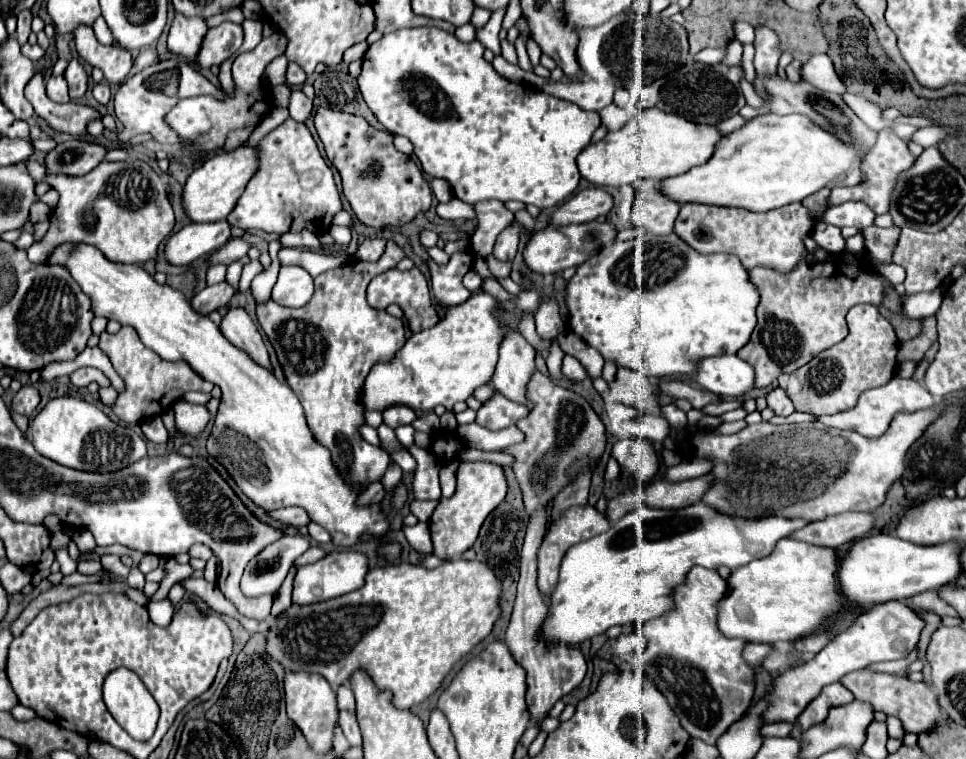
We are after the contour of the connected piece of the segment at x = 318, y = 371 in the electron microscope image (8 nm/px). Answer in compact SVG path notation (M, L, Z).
M388 240L385 252L377 262L351 258L345 266L319 274L315 292L305 306L287 308L279 304L263 304L257 308L257 320L279 356L291 390L305 408L311 432L331 450L341 476L361 486L381 480L391 458L385 450L365 442L357 430L363 424L359 392L371 366L379 360L389 360L401 344L405 344L403 322L389 316L385 310L371 308L365 300L365 290L371 278L397 266L403 258L403 248Z

